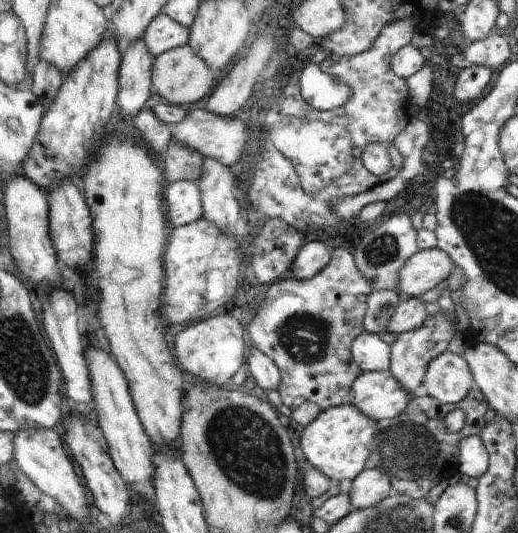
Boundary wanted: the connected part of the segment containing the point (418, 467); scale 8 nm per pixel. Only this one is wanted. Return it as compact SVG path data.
M478 388L470 393L458 407L464 413L464 424L457 433L450 433L446 429L444 417L457 407L441 403L438 399L428 395L415 397L408 409L398 418L383 421L379 433L376 434L376 451L372 451L367 461L367 469L380 469L391 479L394 489L402 495L412 499L426 497L432 487L442 483L444 479L456 480L460 469L460 439L468 436L478 436L483 431L486 400Z

